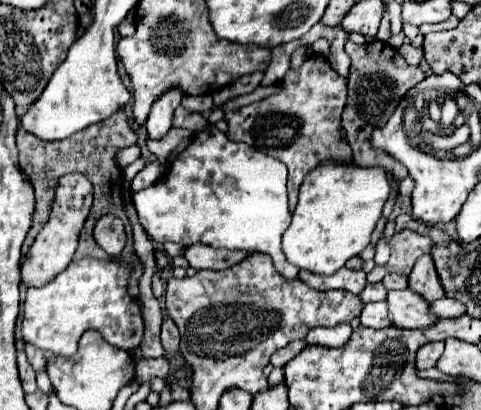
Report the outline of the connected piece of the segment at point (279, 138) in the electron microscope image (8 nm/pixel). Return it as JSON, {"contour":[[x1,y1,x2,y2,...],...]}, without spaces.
{"contour":[[312,54,298,70,286,74,282,84,282,92,236,112,228,112,226,136,232,142,246,142,254,148,262,148,264,154,278,158,288,166,288,202,292,212,304,176,314,170,318,162,328,158,350,160,350,146,338,140,340,116,346,104,346,80,330,68,324,56]]}

